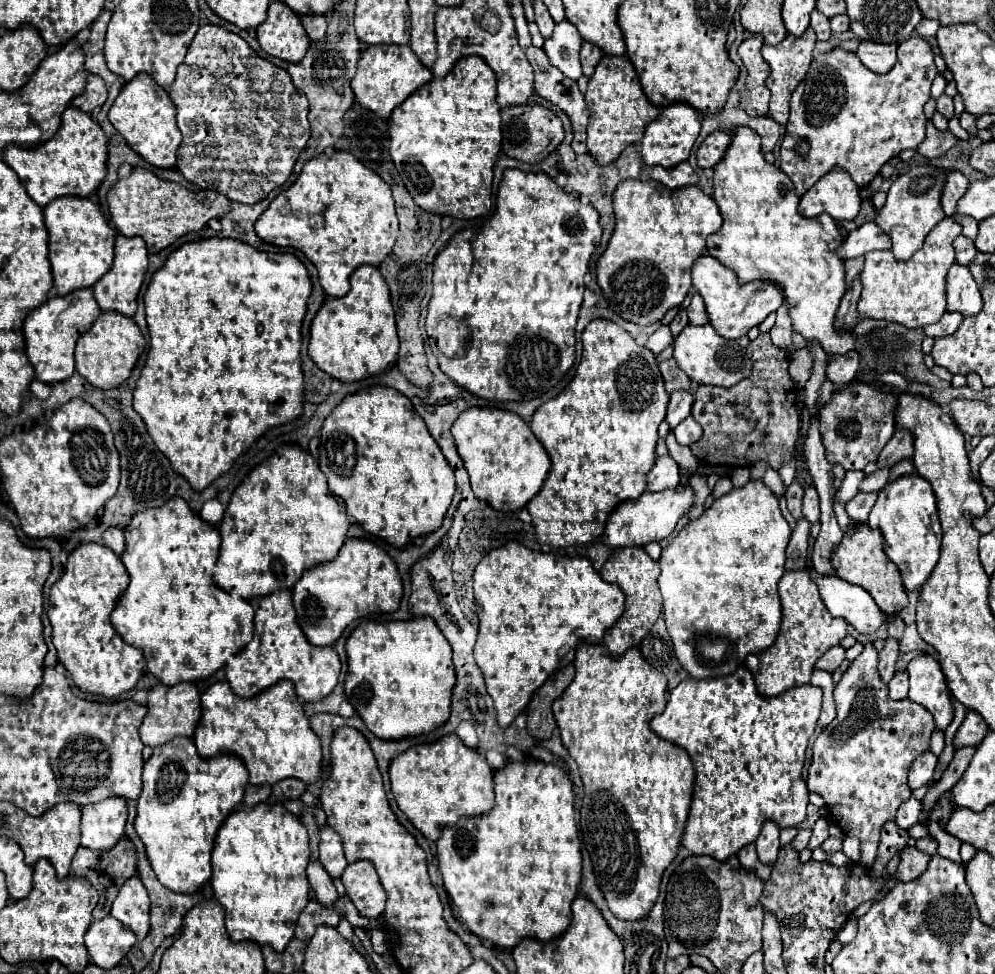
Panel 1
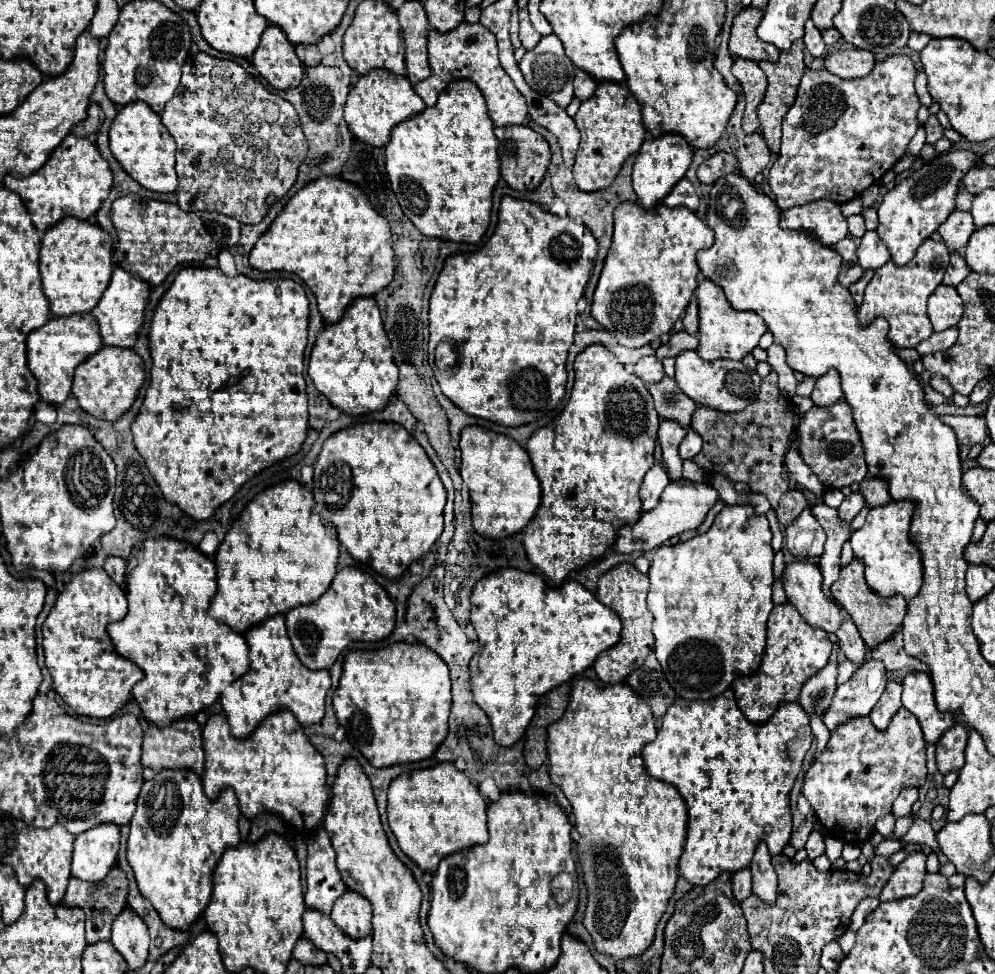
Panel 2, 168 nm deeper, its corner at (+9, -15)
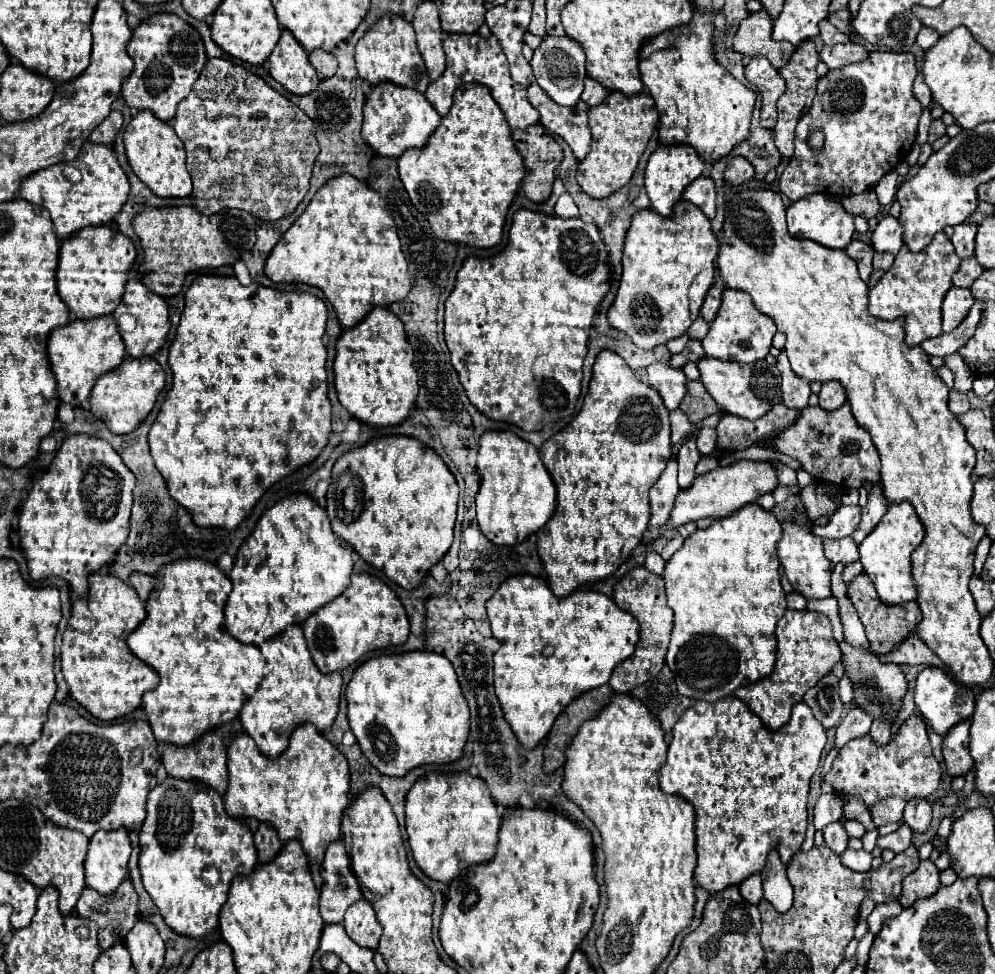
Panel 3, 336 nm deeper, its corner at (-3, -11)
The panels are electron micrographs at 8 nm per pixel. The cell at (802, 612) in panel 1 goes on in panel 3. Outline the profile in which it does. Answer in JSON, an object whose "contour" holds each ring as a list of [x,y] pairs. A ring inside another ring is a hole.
{"contour":[[[788,610],[780,620],[776,628],[778,638],[778,650],[776,650],[776,666],[770,676],[742,686],[734,692],[736,698],[744,700],[744,704],[764,722],[770,730],[780,730],[792,714],[792,706],[802,702],[808,688],[816,686],[822,676],[826,676],[836,662],[840,662],[842,654],[838,648],[838,642],[832,636],[832,626],[828,616],[820,612],[794,612]]]}

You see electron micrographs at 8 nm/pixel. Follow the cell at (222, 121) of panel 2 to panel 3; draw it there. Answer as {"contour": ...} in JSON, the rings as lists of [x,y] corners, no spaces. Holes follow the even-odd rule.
{"contour":[[[222,58],[208,60],[202,76],[192,86],[192,94],[178,104],[172,126],[186,146],[186,168],[194,182],[190,198],[200,214],[210,216],[220,210],[238,208],[250,212],[258,220],[274,222],[294,212],[304,200],[312,166],[318,156],[314,124],[298,106],[290,104],[282,94],[272,90],[262,78],[250,74],[246,68]]]}

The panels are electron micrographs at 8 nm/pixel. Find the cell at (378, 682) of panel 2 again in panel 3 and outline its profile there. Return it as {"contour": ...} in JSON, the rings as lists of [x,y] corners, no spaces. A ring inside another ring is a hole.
{"contour":[[[420,650],[364,662],[346,686],[348,722],[360,750],[384,776],[400,778],[424,764],[448,764],[462,756],[470,710],[446,656]]]}

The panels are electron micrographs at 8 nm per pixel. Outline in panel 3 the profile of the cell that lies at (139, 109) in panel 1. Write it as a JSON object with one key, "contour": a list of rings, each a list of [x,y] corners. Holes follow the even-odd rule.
{"contour":[[[138,112],[124,130],[124,146],[134,174],[160,198],[184,198],[192,192],[192,178],[186,170],[186,150],[170,122],[158,120],[152,112]]]}

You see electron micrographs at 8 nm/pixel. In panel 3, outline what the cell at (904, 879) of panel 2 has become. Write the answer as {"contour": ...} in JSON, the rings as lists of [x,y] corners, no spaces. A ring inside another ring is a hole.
{"contour":[[[922,860],[920,866],[912,874],[908,874],[904,878],[904,888],[902,888],[900,904],[902,904],[902,908],[908,908],[916,900],[934,896],[938,888],[940,888],[938,868],[930,860]]]}

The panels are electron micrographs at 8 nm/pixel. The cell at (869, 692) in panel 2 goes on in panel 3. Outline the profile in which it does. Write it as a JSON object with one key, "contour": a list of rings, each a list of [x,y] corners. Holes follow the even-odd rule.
{"contour":[[[852,706],[846,716],[842,718],[842,722],[836,728],[836,740],[834,740],[834,748],[840,750],[846,742],[850,742],[852,738],[860,738],[864,734],[868,734],[870,730],[870,716],[866,716],[866,712],[862,712],[860,708]]]}

